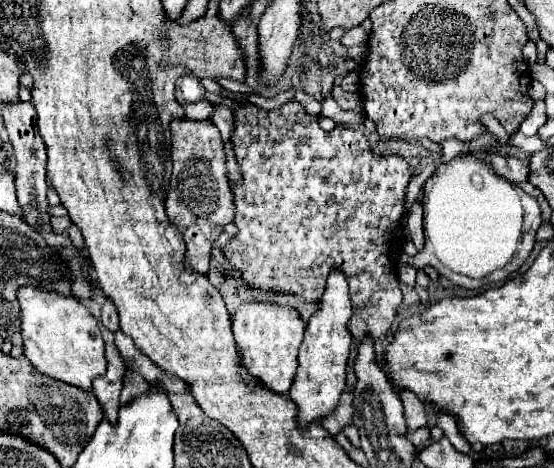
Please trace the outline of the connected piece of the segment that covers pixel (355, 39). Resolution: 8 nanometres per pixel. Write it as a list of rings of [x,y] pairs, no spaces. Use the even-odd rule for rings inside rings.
[[[356,26],[356,28],[348,30],[348,32],[342,36],[340,42],[350,48],[350,46],[360,46],[360,44],[364,44],[366,38],[368,38],[368,34],[364,32],[364,28],[362,28],[362,26]]]

